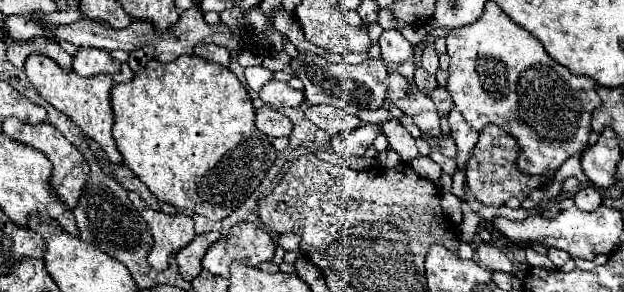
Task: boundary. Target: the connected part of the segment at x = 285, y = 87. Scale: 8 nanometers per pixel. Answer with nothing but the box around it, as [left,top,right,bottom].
[258,80,304,108]

